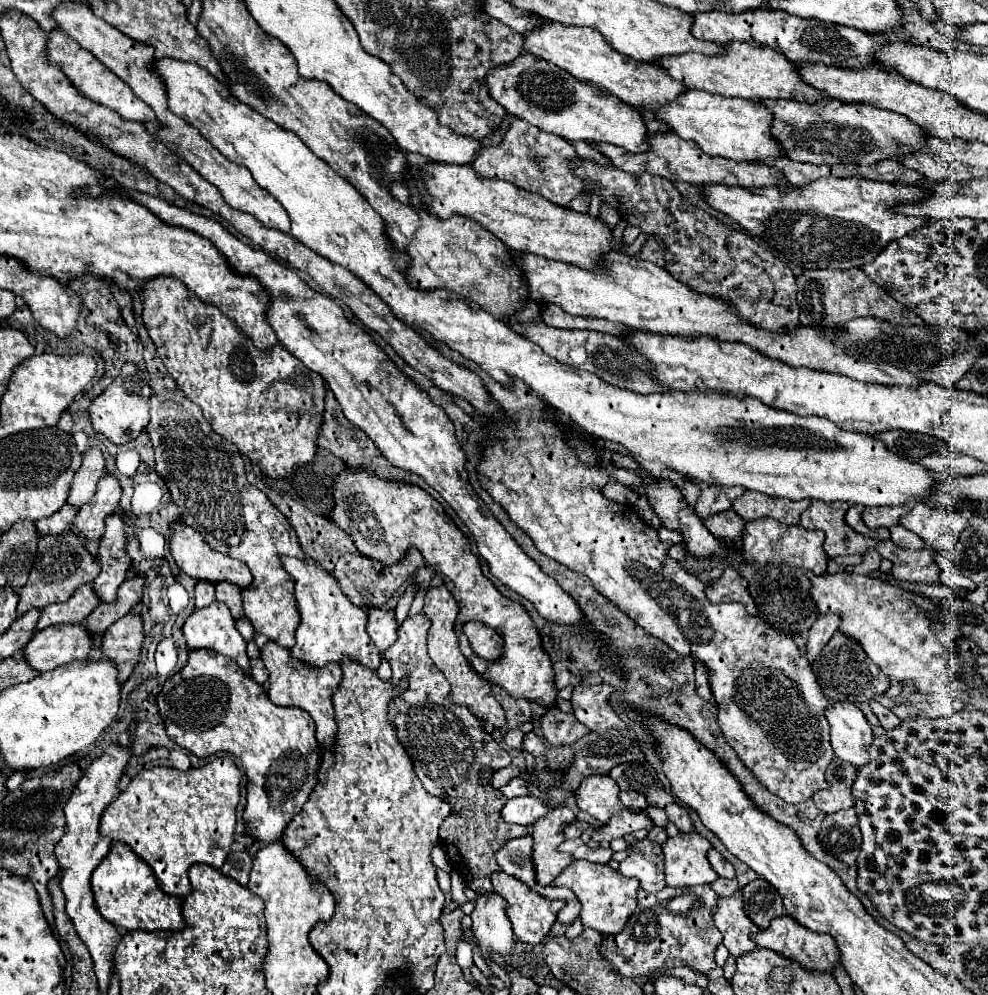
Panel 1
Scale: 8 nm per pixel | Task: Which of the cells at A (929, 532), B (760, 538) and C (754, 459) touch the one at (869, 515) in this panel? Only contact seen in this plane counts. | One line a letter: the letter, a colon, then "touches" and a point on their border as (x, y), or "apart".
A: touches (905, 514)
B: apart
C: touches (887, 506)

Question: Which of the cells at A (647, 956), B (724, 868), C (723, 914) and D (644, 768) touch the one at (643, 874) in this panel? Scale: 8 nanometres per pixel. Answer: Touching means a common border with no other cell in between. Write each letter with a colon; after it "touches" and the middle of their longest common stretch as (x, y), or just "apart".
A: touches (651, 892)
B: apart
C: apart
D: apart

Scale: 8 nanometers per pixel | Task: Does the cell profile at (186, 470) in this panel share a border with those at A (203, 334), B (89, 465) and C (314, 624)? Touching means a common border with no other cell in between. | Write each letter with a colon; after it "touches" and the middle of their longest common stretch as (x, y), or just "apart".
A: touches (209, 421)
B: apart
C: touches (293, 589)

